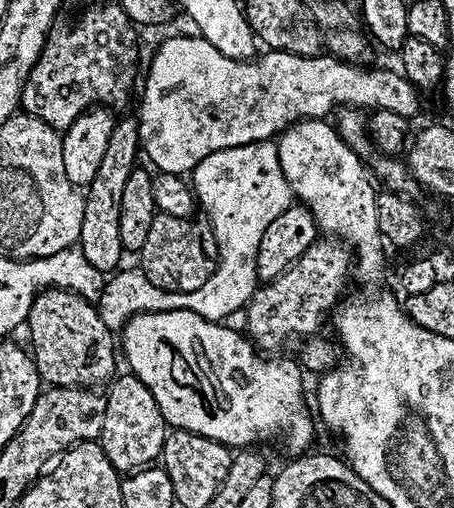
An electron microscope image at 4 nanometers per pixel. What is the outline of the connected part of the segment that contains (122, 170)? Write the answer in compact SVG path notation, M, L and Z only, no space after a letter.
M121 116L110 135L110 143L106 143L106 155L102 155L98 172L94 174L94 179L87 185L84 193L82 231L78 244L82 255L86 255L86 260L106 275L111 274L121 264L120 256L125 256L126 253L122 247L122 235L118 235L122 187L126 187L126 179L130 179L133 169L137 168L136 153L138 157L141 149L140 126L137 118Z

